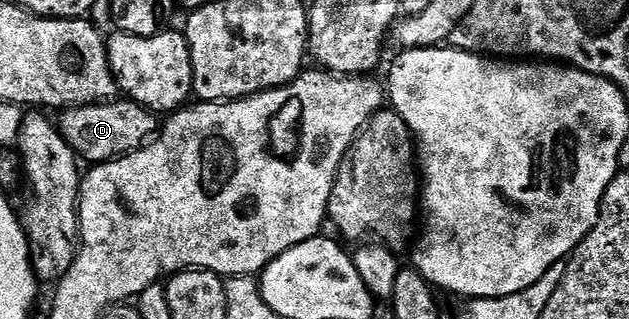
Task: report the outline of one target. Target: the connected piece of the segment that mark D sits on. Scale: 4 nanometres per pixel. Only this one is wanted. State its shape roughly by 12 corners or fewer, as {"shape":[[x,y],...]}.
{"shape":[[133,101],[64,110],[59,128],[82,162],[141,148],[159,121]]}

